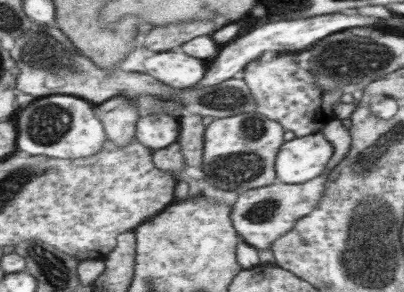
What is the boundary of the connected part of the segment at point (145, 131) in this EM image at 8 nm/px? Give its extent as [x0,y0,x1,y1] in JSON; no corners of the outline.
[137,113,182,151]

